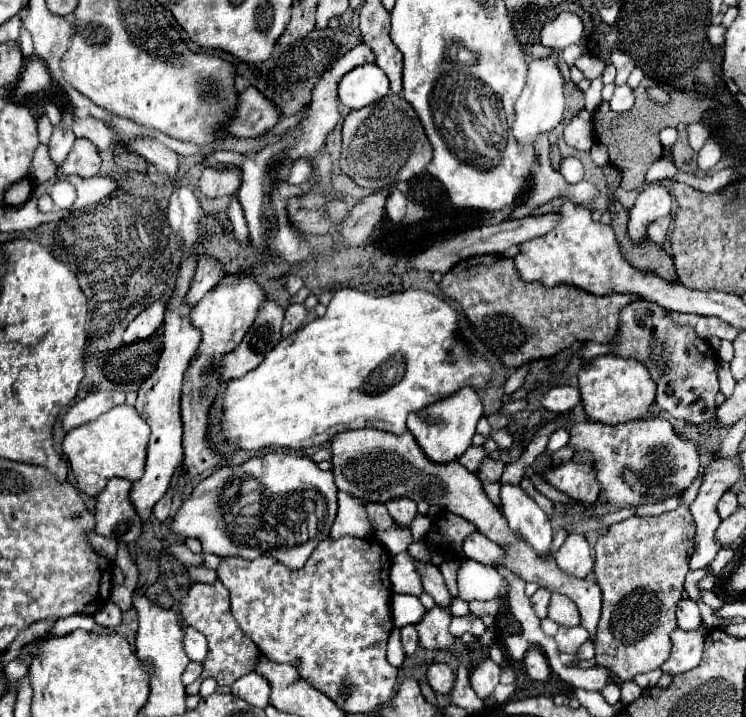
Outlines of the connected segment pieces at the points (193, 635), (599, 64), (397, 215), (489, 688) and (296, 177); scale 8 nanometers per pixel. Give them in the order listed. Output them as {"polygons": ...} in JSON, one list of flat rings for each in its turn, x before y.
{"polygons":[[[186,626,184,628,183,645,185,652,187,653,191,661,203,661,205,655,207,655,207,639,205,635,201,635,201,632]],[[588,52,577,59,575,66,583,72,585,78,588,80,601,76,605,69,604,62,596,59,596,57,593,57]],[[393,187,393,189,389,191,385,211,387,211,387,215,389,215,389,219,391,219,393,223,399,223,399,221,405,217,405,195,403,195,397,187]],[[485,659,483,663,479,663,473,669,471,687,479,695,479,699,487,699,493,693,495,685,499,683,499,673,501,673,499,665,495,661,491,661,491,659]],[[297,161,297,163,293,165,293,169,291,169,289,183,293,183,293,185,299,185,299,183,307,181,307,175,309,175,309,173,311,173,311,167,309,167,309,163,307,163,307,161]]]}

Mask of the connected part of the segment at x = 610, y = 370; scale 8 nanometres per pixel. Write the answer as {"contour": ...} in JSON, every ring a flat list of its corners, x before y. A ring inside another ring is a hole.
{"contour":[[617,355,595,357,583,365,583,369,577,373,577,379,585,417,597,423,617,425,641,419,655,399,655,383,643,363,635,359,623,359]]}

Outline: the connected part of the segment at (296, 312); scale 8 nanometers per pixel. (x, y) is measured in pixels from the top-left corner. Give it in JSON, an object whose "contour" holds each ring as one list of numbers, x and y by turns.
{"contour":[[289,305,283,321,283,337,289,337,299,327,303,327,305,319,307,319,307,309,303,305]]}

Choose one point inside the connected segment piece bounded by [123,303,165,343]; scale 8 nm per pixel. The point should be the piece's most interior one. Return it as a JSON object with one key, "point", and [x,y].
{"point":[144,326]}

